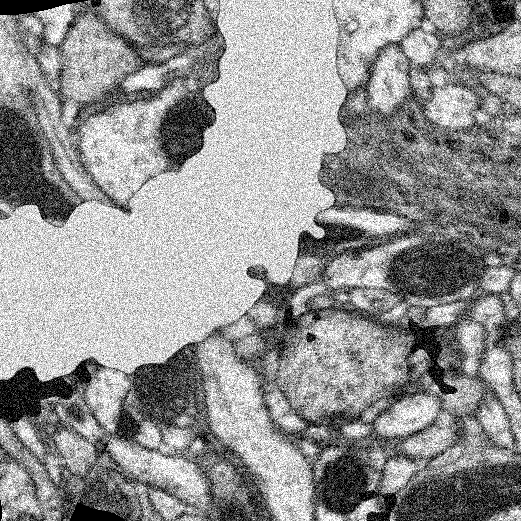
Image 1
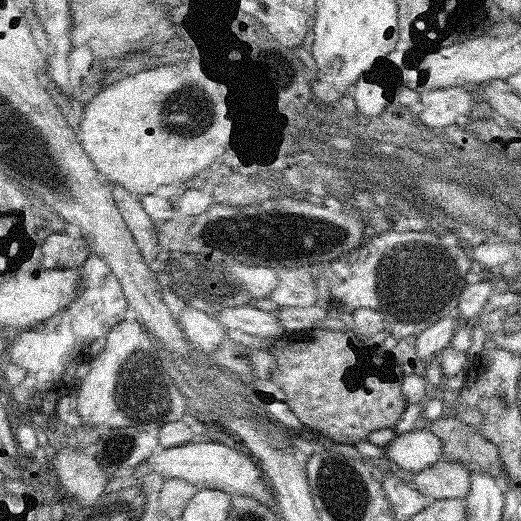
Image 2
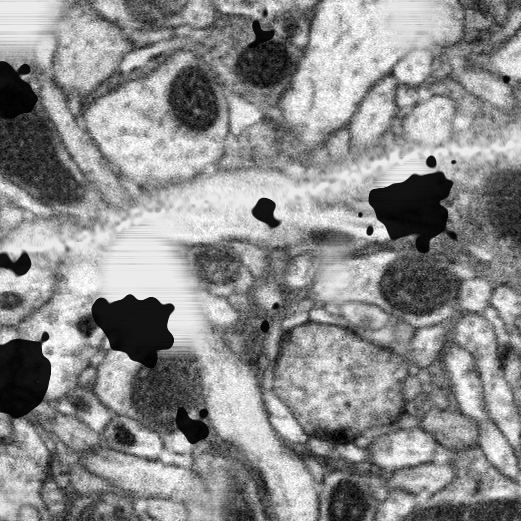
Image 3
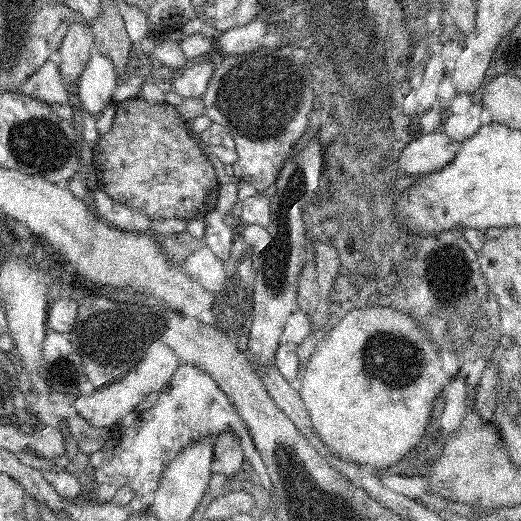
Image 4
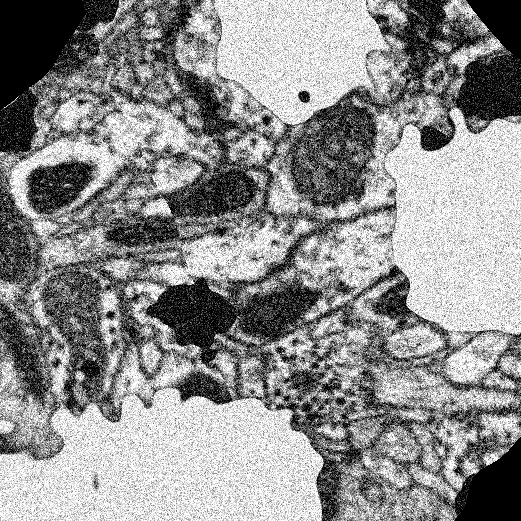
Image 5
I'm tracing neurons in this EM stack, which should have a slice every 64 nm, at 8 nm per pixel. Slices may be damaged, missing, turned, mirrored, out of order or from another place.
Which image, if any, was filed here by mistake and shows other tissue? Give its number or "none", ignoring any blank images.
5

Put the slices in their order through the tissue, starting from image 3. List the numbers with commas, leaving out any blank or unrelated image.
3, 1, 4, 2

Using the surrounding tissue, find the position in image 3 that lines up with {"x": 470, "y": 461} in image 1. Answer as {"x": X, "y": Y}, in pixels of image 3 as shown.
{"x": 480, "y": 499}

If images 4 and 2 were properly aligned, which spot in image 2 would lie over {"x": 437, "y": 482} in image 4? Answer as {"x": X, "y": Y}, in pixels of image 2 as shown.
{"x": 83, "y": 65}

